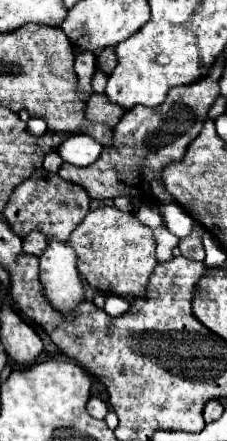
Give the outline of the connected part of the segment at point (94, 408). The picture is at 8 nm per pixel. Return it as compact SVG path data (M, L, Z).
M92 396L92 398L88 400L86 410L88 410L88 414L90 414L90 416L94 416L94 418L100 418L100 420L102 420L102 418L106 416L106 412L108 412L108 406L106 406L100 398L94 398L94 396Z

